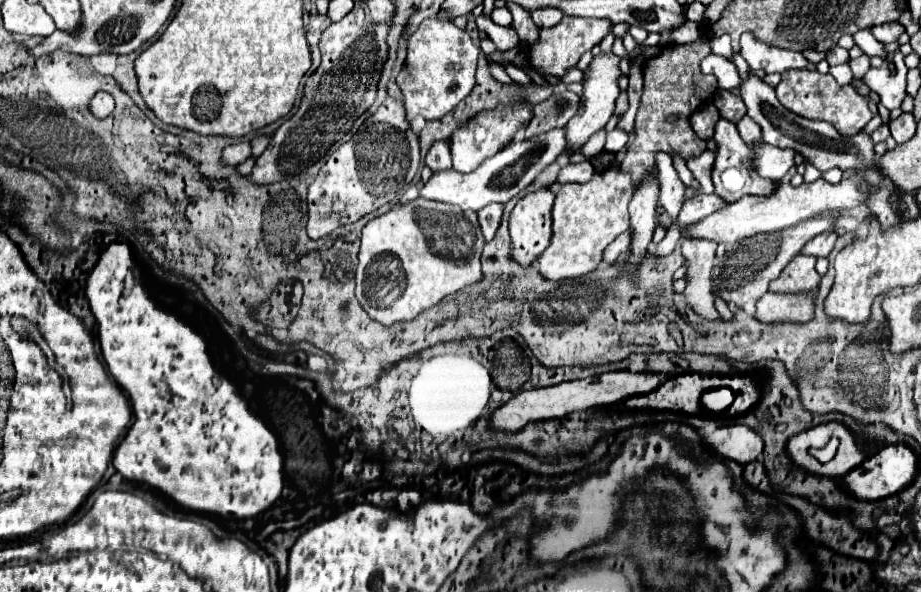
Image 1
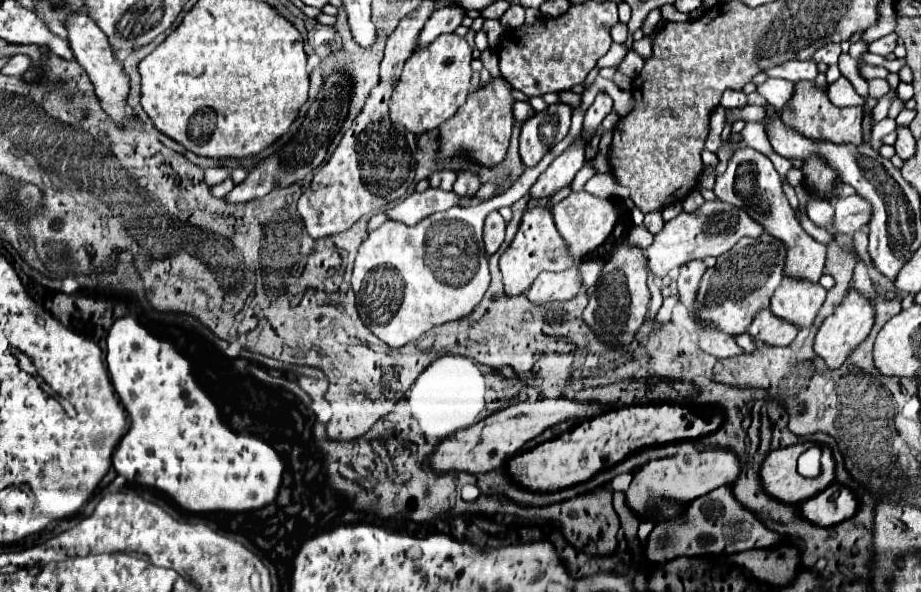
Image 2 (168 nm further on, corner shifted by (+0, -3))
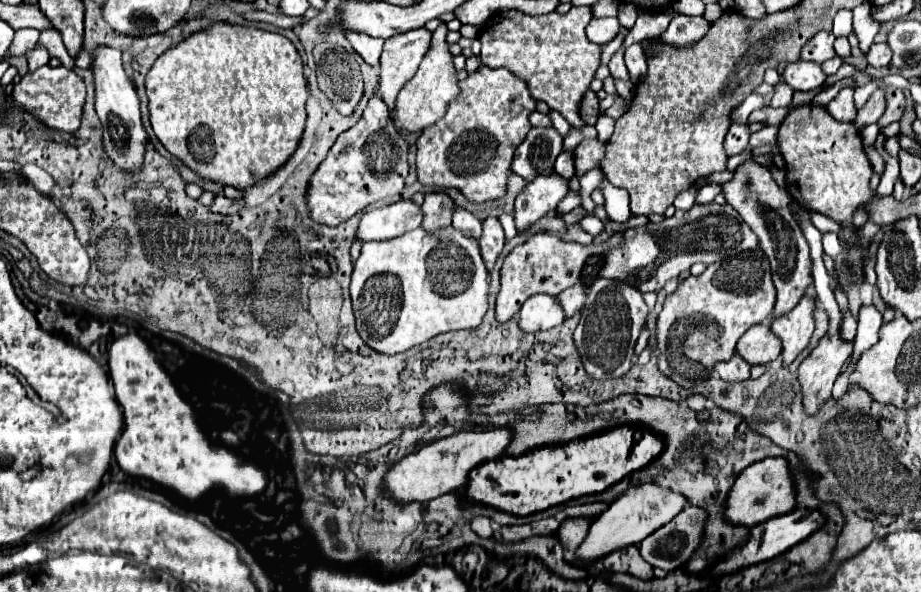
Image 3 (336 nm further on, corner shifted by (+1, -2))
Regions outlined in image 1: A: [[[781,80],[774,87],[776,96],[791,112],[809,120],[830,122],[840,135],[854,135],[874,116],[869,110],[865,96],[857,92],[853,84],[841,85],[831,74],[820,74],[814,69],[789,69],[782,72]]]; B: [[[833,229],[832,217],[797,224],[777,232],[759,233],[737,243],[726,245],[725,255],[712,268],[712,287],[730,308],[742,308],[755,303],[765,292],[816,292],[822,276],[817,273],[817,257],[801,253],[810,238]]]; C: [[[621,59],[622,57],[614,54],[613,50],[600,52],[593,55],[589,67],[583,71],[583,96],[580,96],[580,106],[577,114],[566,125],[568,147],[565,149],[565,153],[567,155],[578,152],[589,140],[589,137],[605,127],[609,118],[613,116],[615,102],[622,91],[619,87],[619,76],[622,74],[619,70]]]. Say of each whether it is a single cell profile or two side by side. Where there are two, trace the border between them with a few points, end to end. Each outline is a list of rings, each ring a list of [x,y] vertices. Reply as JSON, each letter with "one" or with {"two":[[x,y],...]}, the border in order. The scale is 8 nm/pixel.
{"A":"one","B":{"two":[[800,253],[768,284],[768,290]]},"C":"one"}

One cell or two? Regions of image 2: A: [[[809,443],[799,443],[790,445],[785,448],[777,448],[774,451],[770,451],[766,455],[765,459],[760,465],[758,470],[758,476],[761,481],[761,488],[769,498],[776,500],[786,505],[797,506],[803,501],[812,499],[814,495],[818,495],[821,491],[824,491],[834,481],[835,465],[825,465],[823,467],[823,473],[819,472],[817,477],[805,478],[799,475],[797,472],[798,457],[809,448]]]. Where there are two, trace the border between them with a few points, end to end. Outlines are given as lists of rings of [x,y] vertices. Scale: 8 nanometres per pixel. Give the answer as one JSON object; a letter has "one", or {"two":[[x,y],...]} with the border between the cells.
{"A":"one"}

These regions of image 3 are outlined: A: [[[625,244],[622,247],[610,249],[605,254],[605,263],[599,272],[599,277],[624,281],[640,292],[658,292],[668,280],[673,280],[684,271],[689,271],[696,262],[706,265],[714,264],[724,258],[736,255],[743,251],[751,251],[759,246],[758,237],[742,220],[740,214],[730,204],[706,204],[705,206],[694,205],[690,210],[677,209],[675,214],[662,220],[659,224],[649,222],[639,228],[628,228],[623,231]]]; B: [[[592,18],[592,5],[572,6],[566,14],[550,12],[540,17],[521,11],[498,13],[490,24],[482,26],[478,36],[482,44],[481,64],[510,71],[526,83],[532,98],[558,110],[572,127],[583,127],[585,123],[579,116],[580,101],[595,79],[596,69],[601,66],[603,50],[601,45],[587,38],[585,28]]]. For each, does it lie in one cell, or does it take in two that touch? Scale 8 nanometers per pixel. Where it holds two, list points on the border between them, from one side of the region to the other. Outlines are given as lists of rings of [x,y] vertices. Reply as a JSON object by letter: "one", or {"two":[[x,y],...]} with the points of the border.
{"A":"one","B":"one"}

